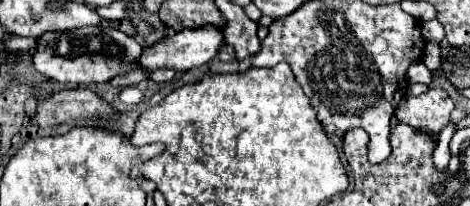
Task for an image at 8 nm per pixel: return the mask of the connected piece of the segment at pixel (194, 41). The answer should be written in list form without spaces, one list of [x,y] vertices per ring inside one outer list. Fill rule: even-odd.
[[[204,25],[198,29],[184,29],[174,37],[162,41],[160,45],[144,49],[140,65],[152,71],[160,67],[170,67],[176,71],[202,67],[218,55],[222,39],[224,39],[222,31],[212,25]]]

